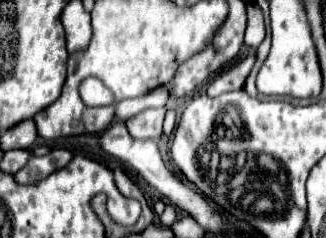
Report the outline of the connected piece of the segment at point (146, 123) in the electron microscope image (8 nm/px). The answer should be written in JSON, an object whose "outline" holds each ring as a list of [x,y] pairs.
{"outline":[[[148,108],[126,122],[128,130],[136,138],[158,138],[162,136],[162,122],[164,122],[166,108]]]}

